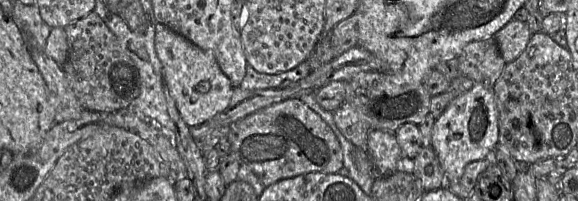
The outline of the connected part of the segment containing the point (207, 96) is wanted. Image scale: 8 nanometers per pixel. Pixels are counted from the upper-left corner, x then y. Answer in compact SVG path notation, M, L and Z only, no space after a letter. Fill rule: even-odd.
M160 23L155 26L155 50L162 66L164 83L189 127L210 120L229 106L233 86L211 52L199 48Z

